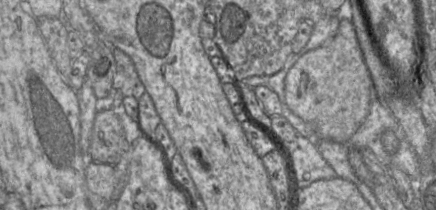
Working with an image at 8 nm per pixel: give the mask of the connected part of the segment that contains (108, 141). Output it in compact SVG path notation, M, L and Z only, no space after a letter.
M118 110L97 112L89 146L91 159L98 163L116 166L121 159L125 139Z

